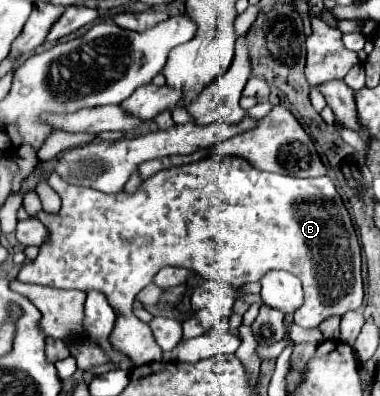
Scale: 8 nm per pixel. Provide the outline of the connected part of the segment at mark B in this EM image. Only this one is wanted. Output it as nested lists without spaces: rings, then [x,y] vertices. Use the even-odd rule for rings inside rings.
[[[211,156],[211,158],[205,158],[205,160],[199,160],[199,162],[193,162],[193,164],[185,164],[185,166],[177,166],[177,168],[169,168],[169,170],[161,170],[157,174],[153,174],[151,178],[143,180],[139,184],[139,188],[133,192],[133,194],[127,194],[125,190],[121,192],[115,192],[115,194],[105,194],[105,192],[97,192],[93,188],[83,188],[83,186],[73,186],[73,184],[67,184],[63,180],[63,206],[57,214],[47,214],[45,210],[41,210],[35,218],[39,218],[43,222],[45,228],[51,232],[49,234],[49,242],[45,246],[41,246],[39,250],[39,256],[33,260],[33,262],[25,262],[23,268],[19,270],[19,276],[17,280],[21,282],[29,282],[29,284],[41,284],[41,286],[53,286],[53,288],[77,288],[77,290],[97,290],[101,294],[105,294],[109,306],[117,312],[115,316],[115,326],[111,330],[111,344],[123,352],[125,356],[129,356],[133,360],[135,366],[143,366],[143,364],[149,364],[149,362],[157,362],[161,360],[161,348],[157,346],[153,334],[151,334],[151,328],[147,324],[143,324],[133,312],[131,312],[131,304],[135,300],[135,294],[139,290],[143,290],[147,284],[151,284],[153,276],[163,268],[163,266],[181,266],[181,268],[187,268],[195,274],[199,274],[201,278],[207,278],[207,280],[221,280],[225,284],[231,284],[231,286],[243,286],[247,282],[255,282],[259,278],[263,278],[263,274],[267,274],[269,270],[285,270],[285,272],[291,272],[295,276],[299,276],[301,284],[303,284],[303,290],[305,290],[305,304],[301,310],[297,310],[297,314],[293,316],[293,320],[301,326],[301,328],[319,328],[319,324],[323,320],[327,320],[329,316],[343,316],[345,312],[349,310],[355,310],[355,292],[361,294],[363,286],[361,286],[361,264],[353,264],[349,268],[349,246],[359,246],[357,242],[355,244],[349,244],[349,236],[357,236],[355,230],[353,230],[353,224],[351,224],[351,218],[349,218],[349,212],[341,200],[341,196],[337,194],[335,190],[335,184],[327,178],[327,176],[321,176],[321,178],[311,178],[311,180],[299,180],[299,178],[291,178],[291,176],[281,176],[281,174],[273,174],[273,172],[261,172],[261,170],[253,170],[253,166],[249,166],[249,162],[245,162],[243,158],[233,158],[233,156]]]

